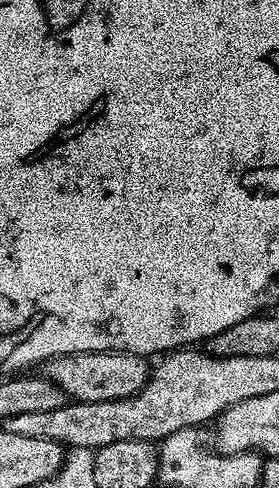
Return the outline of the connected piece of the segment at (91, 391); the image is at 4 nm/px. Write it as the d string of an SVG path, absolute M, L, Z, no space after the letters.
M123 350L72 352L64 356L52 356L40 366L41 373L75 402L124 400L144 388L150 379L151 369L151 363L143 355Z

